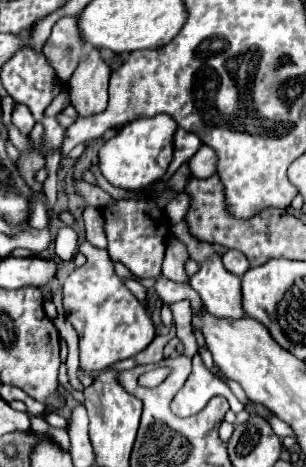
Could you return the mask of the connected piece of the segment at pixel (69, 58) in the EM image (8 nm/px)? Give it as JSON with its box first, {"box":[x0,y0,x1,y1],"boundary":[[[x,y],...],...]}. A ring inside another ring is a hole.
{"box":[42,16,84,84],"boundary":[[[76,16],[60,18],[54,24],[52,34],[46,40],[42,52],[64,84],[68,84],[72,72],[76,70],[82,48],[84,48],[84,42],[80,40],[80,32],[76,32]]]}

